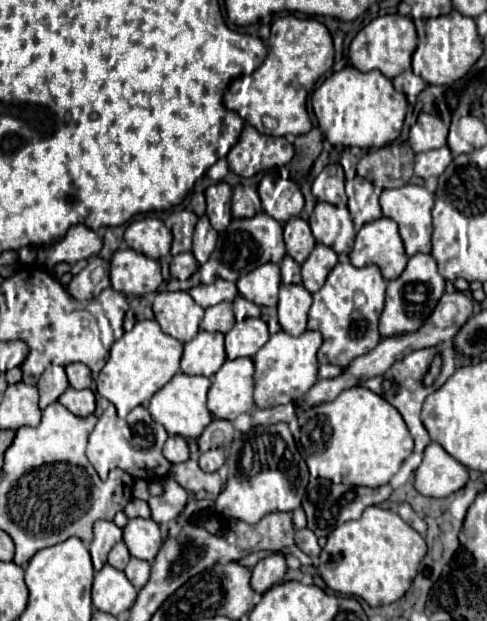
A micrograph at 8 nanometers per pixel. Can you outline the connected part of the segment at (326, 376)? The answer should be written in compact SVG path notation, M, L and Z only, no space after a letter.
M322 364L318 368L318 378L320 380L332 380L332 378L338 378L342 374L342 368L340 366L332 366L332 364Z

